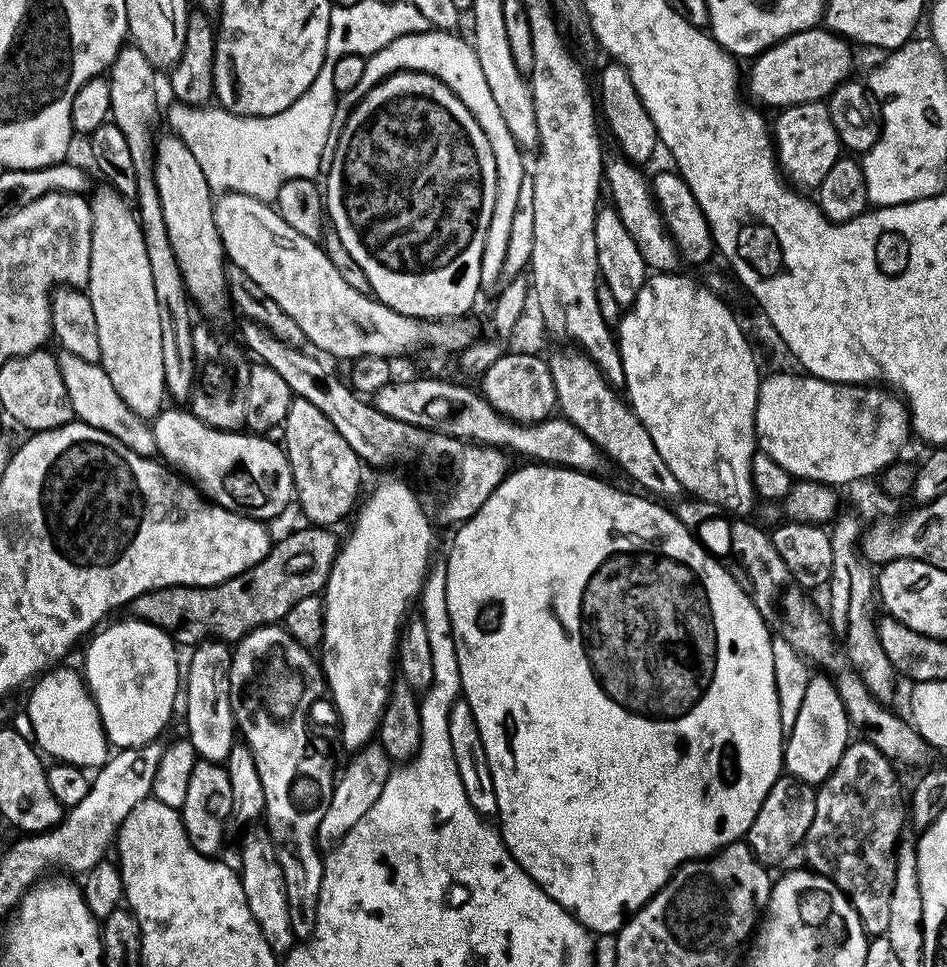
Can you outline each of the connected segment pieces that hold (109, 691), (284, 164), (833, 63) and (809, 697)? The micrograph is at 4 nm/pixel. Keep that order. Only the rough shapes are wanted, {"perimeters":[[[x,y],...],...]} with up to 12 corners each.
{"perimeters":[[[144,620],[101,627],[82,667],[117,749],[153,743],[182,692]],[[296,100],[273,116],[188,108],[175,135],[213,193],[275,201],[330,141]],[[824,26],[755,57],[768,104],[823,101],[852,72],[849,41]],[[809,675],[786,732],[787,775],[813,786],[850,743],[833,677]]]}

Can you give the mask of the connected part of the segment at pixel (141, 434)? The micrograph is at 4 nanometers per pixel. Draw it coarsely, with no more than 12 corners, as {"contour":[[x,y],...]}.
{"contour":[[66,351],[58,359],[77,421],[149,458],[149,421],[110,374]]}

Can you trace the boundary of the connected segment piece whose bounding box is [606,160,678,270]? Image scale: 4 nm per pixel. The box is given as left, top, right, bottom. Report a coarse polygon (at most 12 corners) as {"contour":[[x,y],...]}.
{"contour":[[607,161],[614,211],[645,265],[672,270],[675,249],[637,165]]}

